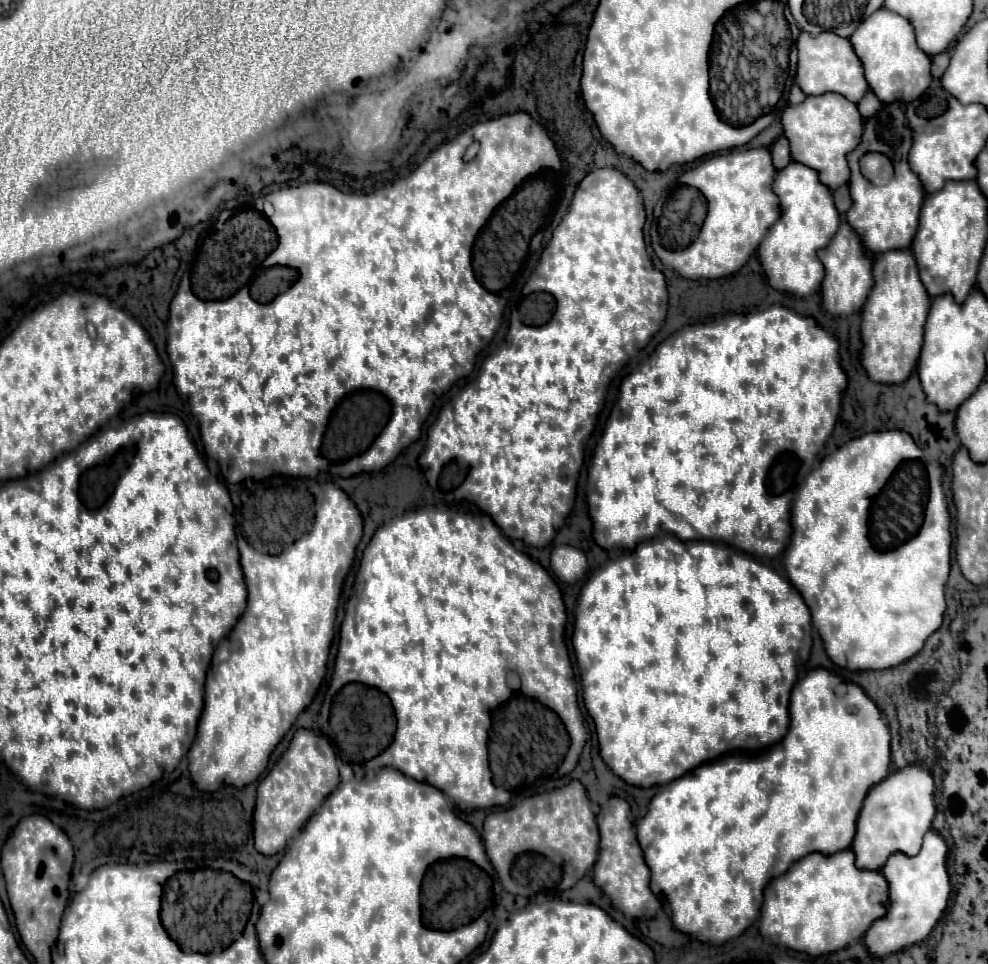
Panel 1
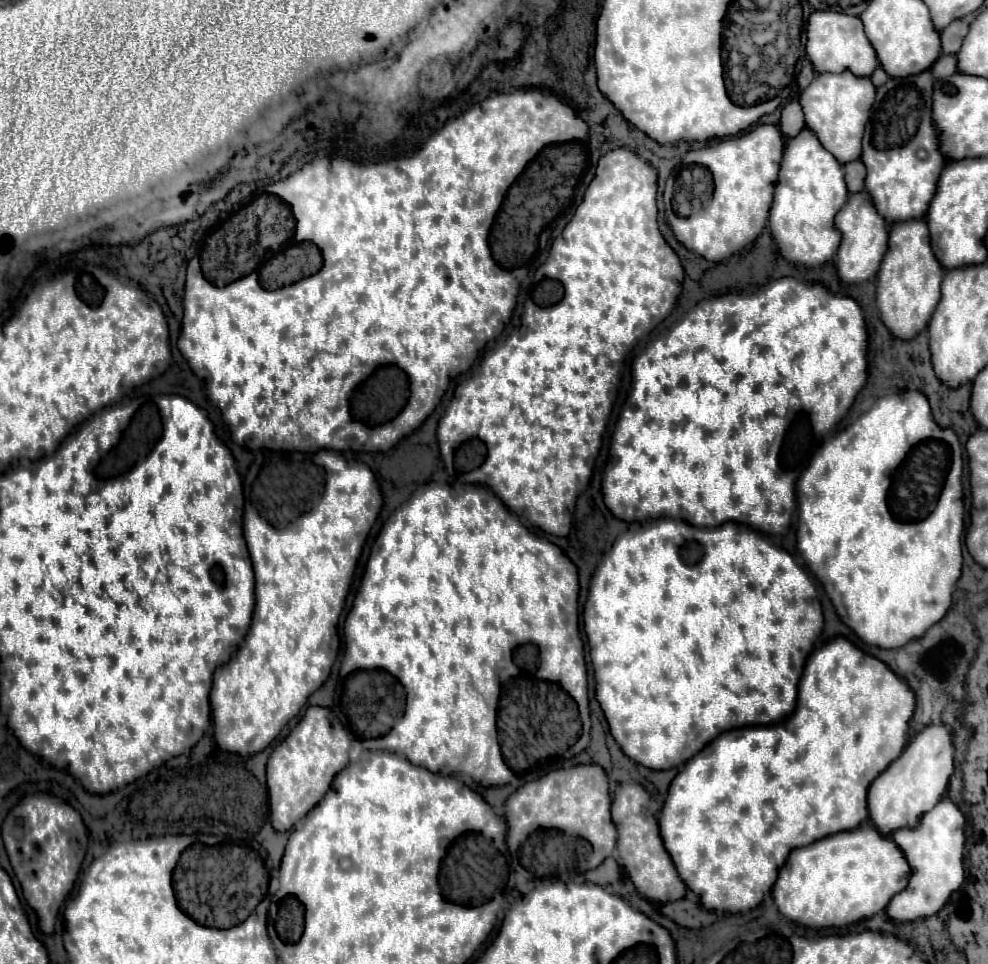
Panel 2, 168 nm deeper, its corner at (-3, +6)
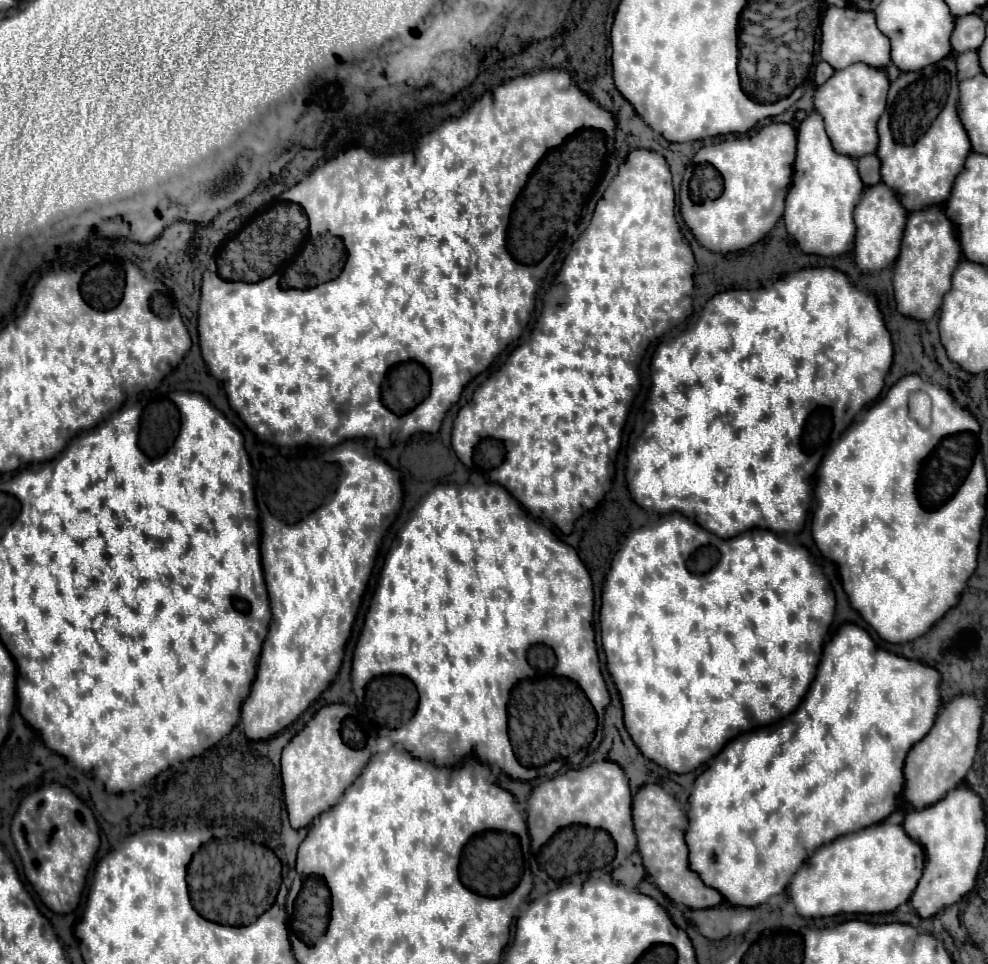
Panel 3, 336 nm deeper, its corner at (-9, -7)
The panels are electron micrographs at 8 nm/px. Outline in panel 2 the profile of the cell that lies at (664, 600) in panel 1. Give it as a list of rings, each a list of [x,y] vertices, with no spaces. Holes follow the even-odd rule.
[[[664,517],[644,525],[642,529],[626,531],[614,543],[610,557],[600,563],[596,573],[592,575],[588,599],[584,605],[584,631],[588,637],[590,659],[594,667],[596,701],[600,703],[610,733],[624,751],[624,755],[648,769],[666,771],[694,757],[698,751],[702,751],[706,743],[710,743],[724,731],[750,725],[782,723],[796,707],[796,687],[804,663],[810,655],[810,643],[814,647],[814,641],[822,631],[822,607],[818,601],[818,593],[816,597],[814,593],[816,587],[810,577],[794,563],[794,559],[784,549],[776,549],[772,543],[766,541],[766,537],[738,523],[724,523],[718,529],[700,529],[680,519]]]

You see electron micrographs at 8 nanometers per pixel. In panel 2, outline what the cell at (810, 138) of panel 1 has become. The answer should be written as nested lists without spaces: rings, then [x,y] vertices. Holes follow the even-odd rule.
[[[844,71],[842,75],[818,75],[800,95],[806,129],[810,129],[822,147],[826,147],[826,151],[830,151],[842,165],[860,157],[860,143],[874,103],[874,91],[876,89],[868,77],[860,79],[850,75],[850,71]]]

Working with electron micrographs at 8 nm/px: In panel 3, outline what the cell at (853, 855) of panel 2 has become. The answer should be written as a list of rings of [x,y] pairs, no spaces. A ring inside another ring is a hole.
[[[878,822],[858,832],[844,834],[820,848],[802,864],[796,876],[790,882],[790,898],[796,904],[796,910],[802,918],[816,918],[816,916],[832,916],[838,912],[846,914],[878,914],[878,912],[892,912],[900,904],[908,902],[912,892],[918,886],[924,868],[924,848],[912,840],[902,824]]]

